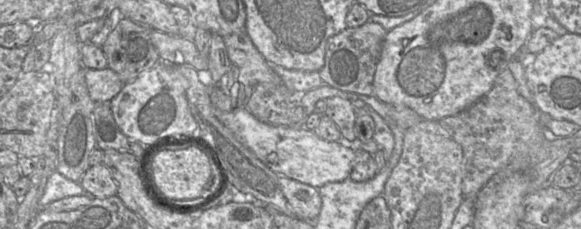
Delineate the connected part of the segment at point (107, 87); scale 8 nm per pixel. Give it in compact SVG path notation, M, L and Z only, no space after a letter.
M110 68L87 69L85 81L91 99L95 102L110 102L123 88L119 75Z

